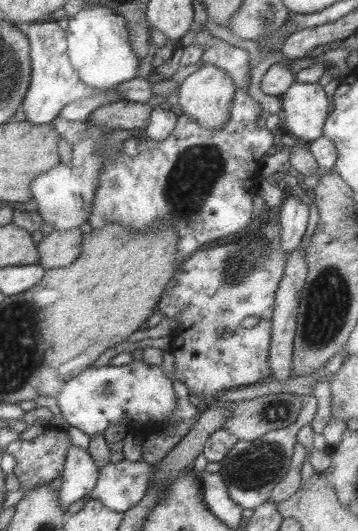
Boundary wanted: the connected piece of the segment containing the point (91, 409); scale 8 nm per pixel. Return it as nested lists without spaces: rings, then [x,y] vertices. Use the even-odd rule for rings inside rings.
[[[136,354],[131,363],[115,368],[95,368],[92,365],[70,378],[54,396],[61,416],[70,425],[67,437],[71,445],[87,452],[90,438],[103,434],[107,426],[119,420],[141,427],[141,424],[155,422],[161,424],[160,432],[170,430],[180,419],[172,419],[171,411],[177,406],[177,399],[171,381],[158,366],[145,364]]]

